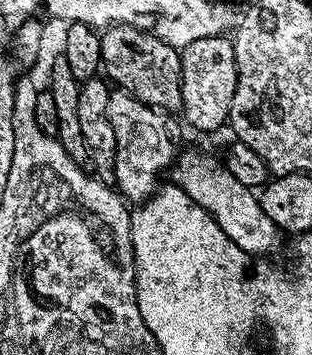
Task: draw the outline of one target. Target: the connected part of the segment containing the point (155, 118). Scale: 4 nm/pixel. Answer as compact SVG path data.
M119 88L112 90L110 104L106 104L106 116L110 116L110 124L114 127L115 189L129 203L142 203L156 193L161 181L160 173L164 169L165 173L178 157L176 141L180 138L181 123L176 123L171 113L142 104L135 96Z

